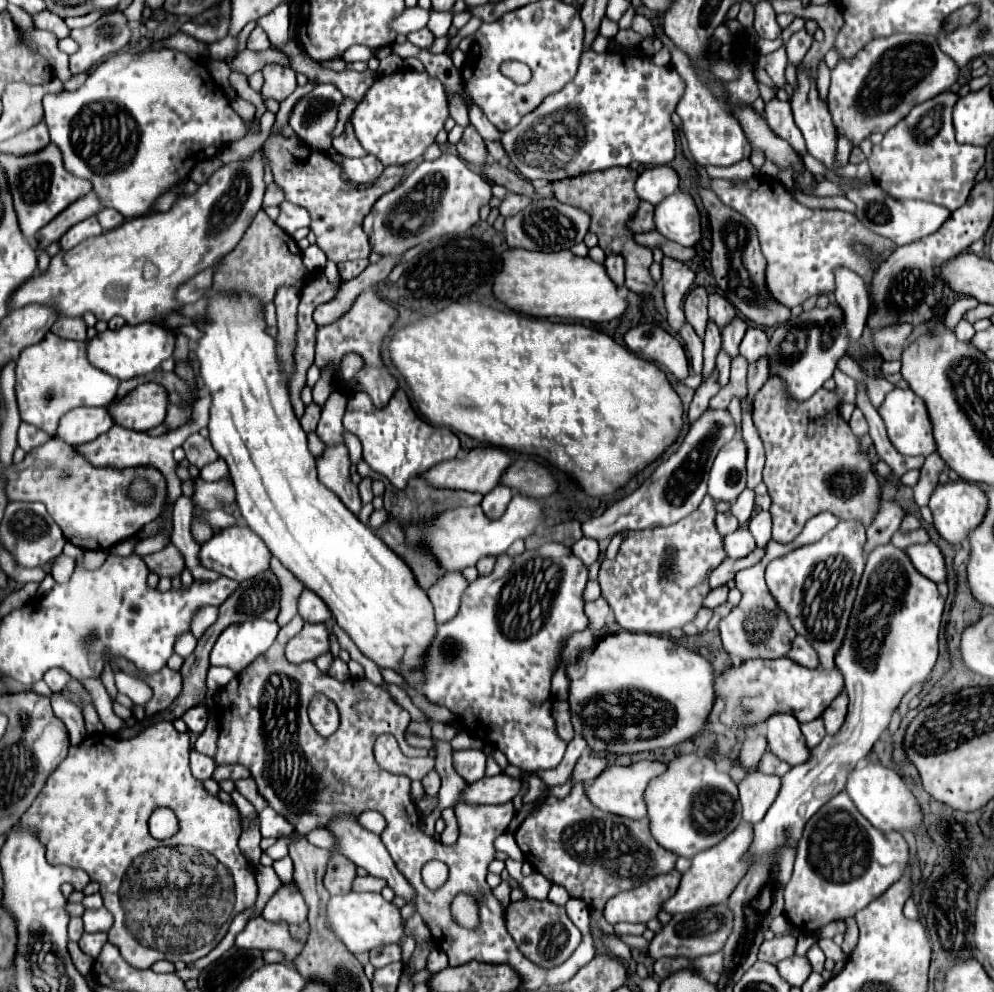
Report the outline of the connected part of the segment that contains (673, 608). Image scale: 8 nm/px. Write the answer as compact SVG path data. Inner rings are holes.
M707 494L699 508L677 524L621 532L623 542L617 558L601 562L599 584L623 630L667 634L673 628L683 628L697 616L703 598L711 592L709 574L727 558L723 536L715 528L715 516L715 500Z

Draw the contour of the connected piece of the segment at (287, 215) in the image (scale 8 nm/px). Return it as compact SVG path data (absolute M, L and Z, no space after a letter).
M281 202L279 204L279 218L277 224L287 232L293 234L301 226L309 226L309 212L301 206L295 206L291 202Z

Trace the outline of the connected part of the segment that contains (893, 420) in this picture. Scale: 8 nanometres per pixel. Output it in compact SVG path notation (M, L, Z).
M895 388L893 392L889 392L885 402L879 408L879 414L881 414L883 422L885 422L885 428L887 428L891 444L903 456L917 456L917 454L929 456L929 454L933 454L937 450L937 446L933 442L931 420L929 420L929 414L925 410L925 402L917 394L913 394L913 390L909 390L909 388L907 390Z

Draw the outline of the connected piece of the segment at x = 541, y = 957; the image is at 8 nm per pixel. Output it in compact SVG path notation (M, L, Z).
M525 898L519 902L511 902L505 910L505 916L507 916L507 930L513 936L519 952L537 966L553 968L563 964L581 942L581 932L569 920L565 908L555 906L549 900Z

